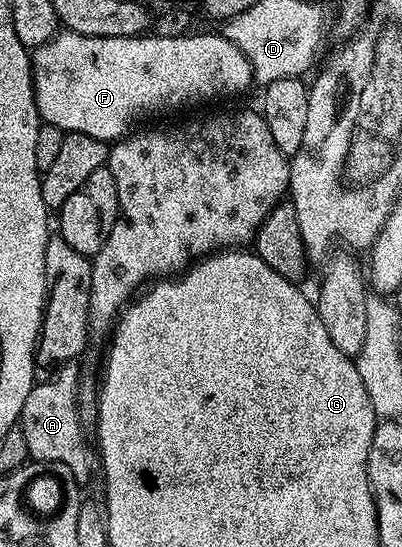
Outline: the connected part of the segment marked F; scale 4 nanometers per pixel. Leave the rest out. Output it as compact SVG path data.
M58 31L43 46L32 49L33 89L42 121L62 133L78 132L106 142L116 142L132 133L136 120L157 112L166 104L169 108L185 108L188 104L205 104L220 96L237 96L254 87L251 62L225 36L209 32L163 37L156 34L91 38L87 34Z

